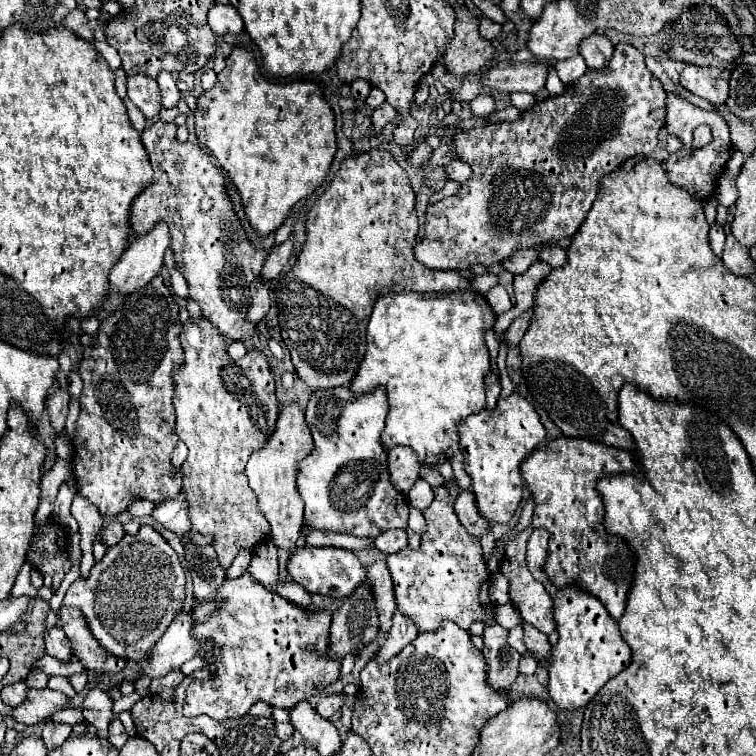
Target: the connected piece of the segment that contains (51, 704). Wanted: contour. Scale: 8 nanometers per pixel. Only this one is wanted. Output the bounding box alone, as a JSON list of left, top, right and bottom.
[11,688,67,724]

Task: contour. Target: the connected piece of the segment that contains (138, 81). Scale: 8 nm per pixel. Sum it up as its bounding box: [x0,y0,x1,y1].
[127,74,161,118]

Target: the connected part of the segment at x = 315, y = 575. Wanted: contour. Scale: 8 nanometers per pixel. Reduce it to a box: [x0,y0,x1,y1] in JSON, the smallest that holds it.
[289,546,365,598]

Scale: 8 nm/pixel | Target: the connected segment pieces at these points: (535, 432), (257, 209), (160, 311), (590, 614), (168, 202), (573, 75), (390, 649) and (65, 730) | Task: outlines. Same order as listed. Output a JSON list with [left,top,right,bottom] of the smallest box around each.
[[459,392,545,524],[195,48,335,236],[73,276,183,516],[549,586,631,710],[131,122,267,342],[555,56,587,84],[377,612,417,662],[41,718,71,750]]

